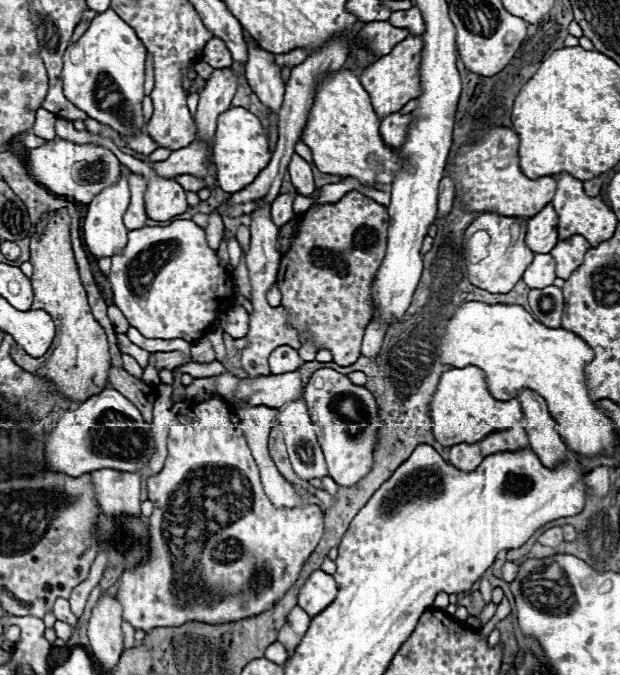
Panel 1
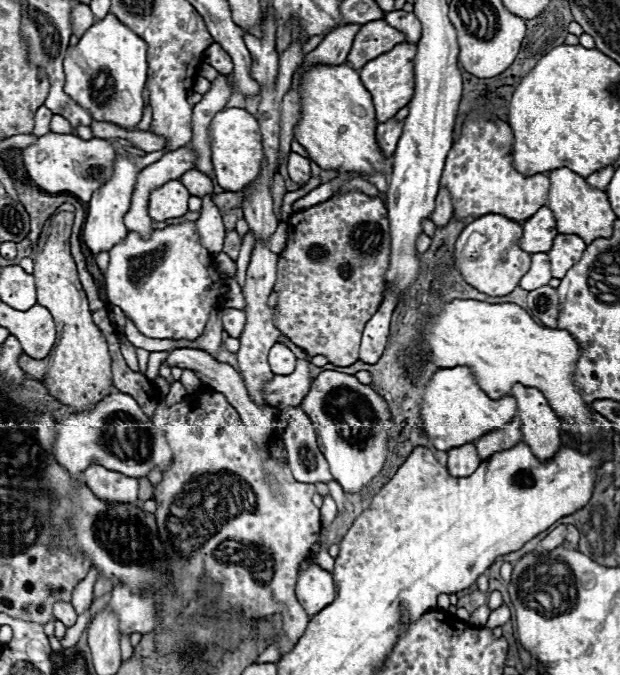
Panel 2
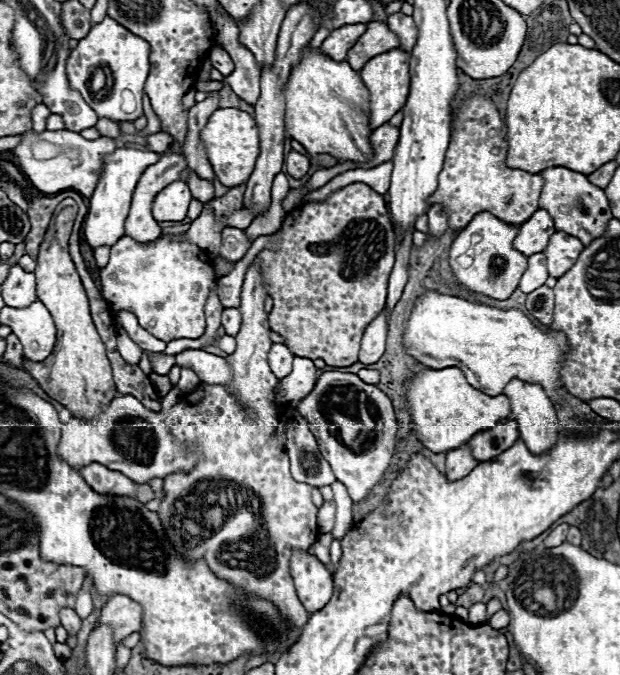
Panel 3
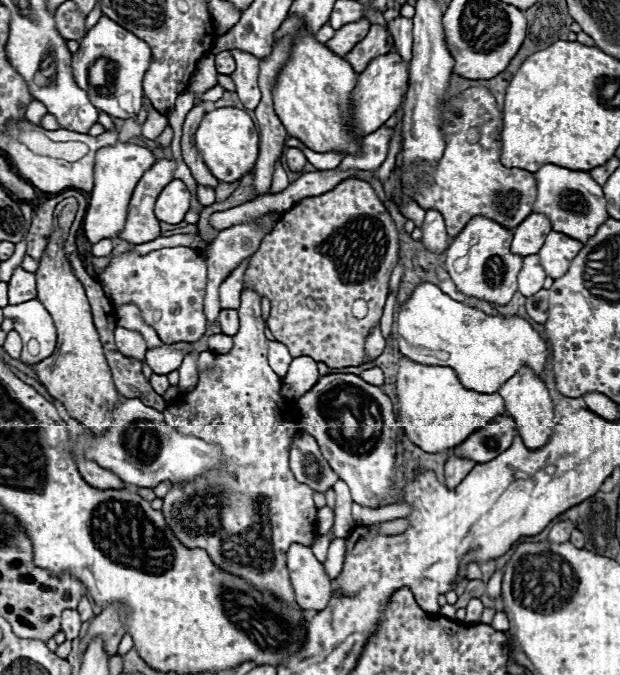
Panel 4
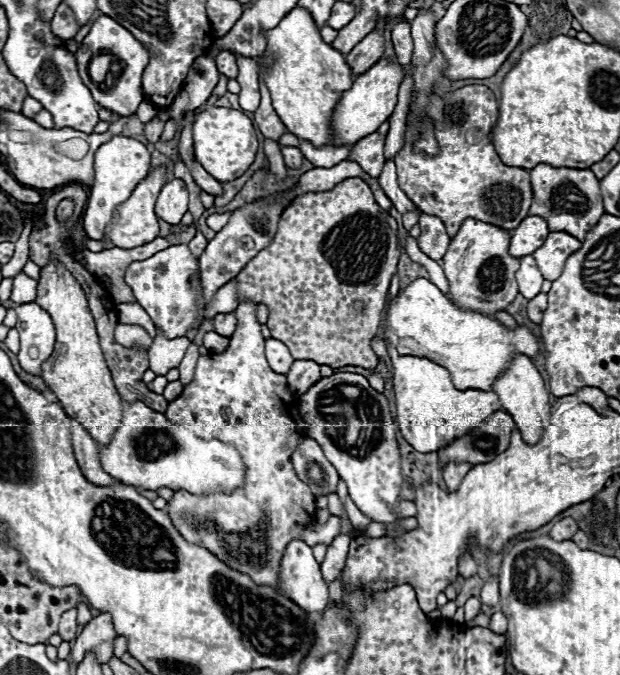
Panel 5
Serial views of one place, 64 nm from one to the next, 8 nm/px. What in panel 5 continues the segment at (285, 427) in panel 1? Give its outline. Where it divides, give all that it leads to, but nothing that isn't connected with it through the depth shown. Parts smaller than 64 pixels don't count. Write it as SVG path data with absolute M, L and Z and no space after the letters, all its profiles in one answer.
M306 438L296 454L292 456L294 470L302 482L306 482L314 496L328 496L336 492L336 484L340 480L336 468L326 460L322 448L312 440Z

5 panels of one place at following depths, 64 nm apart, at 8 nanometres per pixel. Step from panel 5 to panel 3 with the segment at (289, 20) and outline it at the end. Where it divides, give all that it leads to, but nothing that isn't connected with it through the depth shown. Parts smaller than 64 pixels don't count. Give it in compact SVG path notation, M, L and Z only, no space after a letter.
M302 48L302 60L290 70L288 82L284 86L284 122L290 138L298 140L308 154L330 154L338 162L368 162L372 158L372 148L368 142L368 90L362 84L362 78L354 74L348 62L336 62L330 56L322 54L320 48Z

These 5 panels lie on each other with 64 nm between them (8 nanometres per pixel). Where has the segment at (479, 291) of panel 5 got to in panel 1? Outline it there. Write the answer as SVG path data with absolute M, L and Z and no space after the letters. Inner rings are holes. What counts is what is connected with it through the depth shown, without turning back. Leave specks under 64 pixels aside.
M484 212L484 214L480 214L480 216L466 228L464 236L470 238L470 236L472 236L474 232L478 232L478 230L486 230L486 232L490 234L488 256L486 256L484 260L476 262L476 264L466 262L468 280L470 280L474 286L478 286L478 288L482 288L482 290L486 290L486 292L490 292L490 294L506 294L506 292L510 292L510 290L514 288L514 284L516 284L518 280L522 280L526 268L532 264L532 254L534 254L534 252L524 246L526 220L524 220L524 218L500 216L500 214L496 214L496 212ZM514 224L520 226L520 234L518 234L516 240L512 238L512 232L510 232L510 228L512 228Z

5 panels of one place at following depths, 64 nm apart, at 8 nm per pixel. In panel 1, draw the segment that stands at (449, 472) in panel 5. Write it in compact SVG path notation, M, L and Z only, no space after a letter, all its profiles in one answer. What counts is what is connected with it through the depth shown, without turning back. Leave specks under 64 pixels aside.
M458 444L458 446L446 448L446 450L448 450L446 461L460 472L472 472L484 460L478 444Z

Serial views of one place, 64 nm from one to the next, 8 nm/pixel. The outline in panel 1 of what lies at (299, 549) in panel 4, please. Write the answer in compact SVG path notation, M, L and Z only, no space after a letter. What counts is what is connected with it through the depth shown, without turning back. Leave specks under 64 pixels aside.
M314 570L300 586L298 606L302 606L310 616L316 616L336 598L336 592L334 578L322 570Z

